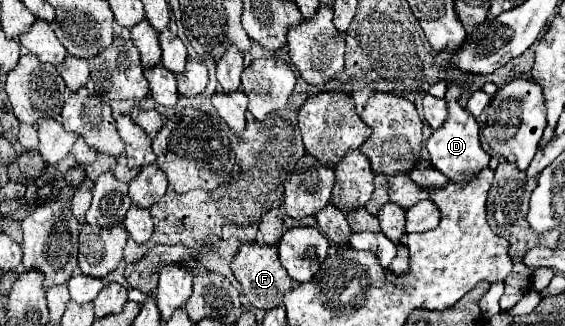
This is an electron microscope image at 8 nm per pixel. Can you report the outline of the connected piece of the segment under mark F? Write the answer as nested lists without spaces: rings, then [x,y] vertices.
[[[243,242],[239,246],[239,252],[235,254],[235,258],[231,262],[231,270],[233,270],[235,278],[239,280],[247,300],[255,308],[261,308],[261,310],[269,310],[269,308],[281,306],[285,292],[289,292],[293,288],[293,280],[289,278],[287,270],[279,262],[277,246],[257,244],[257,242]]]

